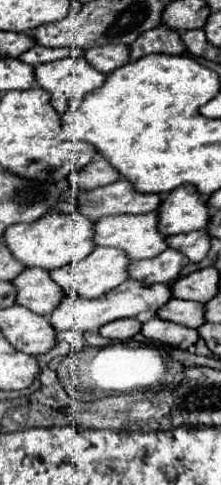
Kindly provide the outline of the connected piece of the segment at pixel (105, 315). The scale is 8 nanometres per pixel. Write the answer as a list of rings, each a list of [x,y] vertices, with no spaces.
[[[136,279],[124,281],[116,291],[110,291],[108,295],[102,295],[100,299],[84,299],[84,297],[64,297],[62,303],[52,311],[50,323],[56,331],[66,331],[66,329],[76,329],[76,331],[96,331],[104,323],[124,319],[124,317],[136,317],[144,311],[156,313],[164,303],[172,299],[172,289],[170,285],[140,285]]]

